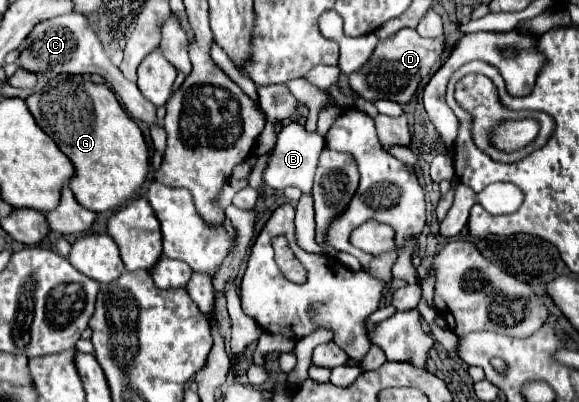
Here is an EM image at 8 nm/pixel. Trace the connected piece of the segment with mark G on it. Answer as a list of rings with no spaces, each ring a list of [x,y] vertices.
[[[68,78],[64,84],[48,84],[40,92],[34,92],[26,98],[26,104],[38,126],[48,136],[52,136],[58,148],[72,160],[76,176],[70,180],[68,186],[84,208],[92,212],[116,212],[138,196],[138,190],[142,188],[150,170],[150,148],[144,140],[140,126],[126,114],[126,110],[120,106],[114,92],[106,84],[94,84],[92,80],[82,78]]]

